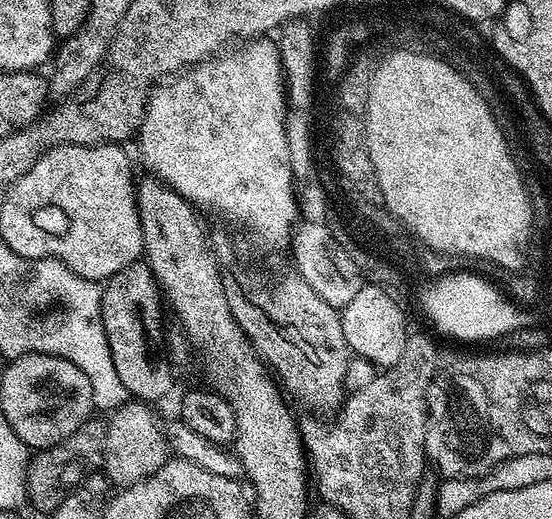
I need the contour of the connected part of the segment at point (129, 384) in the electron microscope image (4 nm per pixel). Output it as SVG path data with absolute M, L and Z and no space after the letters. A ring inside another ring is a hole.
M139 260L120 268L120 272L116 272L112 277L105 279L102 286L102 323L104 324L104 332L108 336L113 366L119 373L119 379L123 381L127 395L147 404L154 404L154 401L166 397L174 386L171 368L166 364L161 364L162 354L164 358L162 350L162 306L164 310L163 295L160 293L160 287L154 278L152 268L145 260Z

